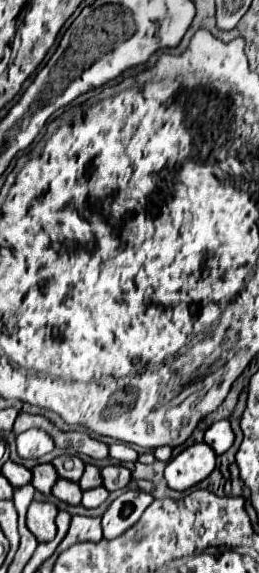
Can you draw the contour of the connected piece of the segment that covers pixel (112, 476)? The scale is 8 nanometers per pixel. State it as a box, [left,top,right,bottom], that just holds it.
[102,466,130,492]

